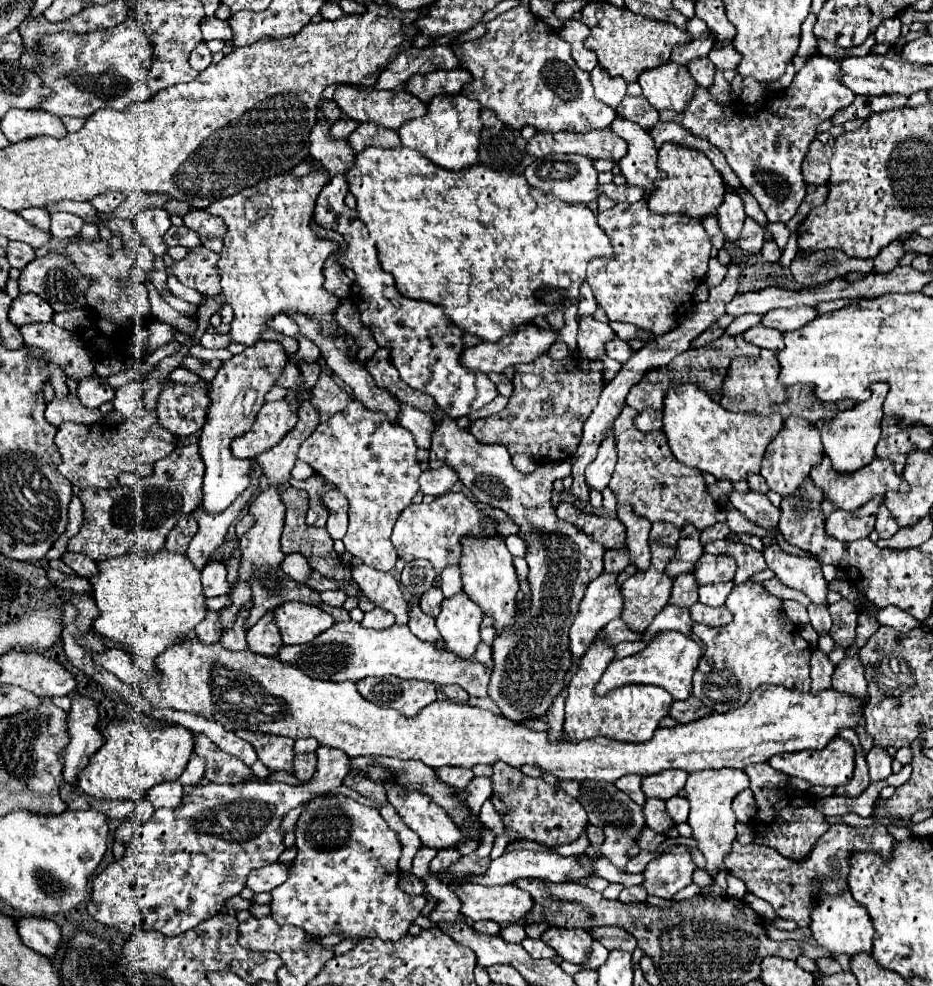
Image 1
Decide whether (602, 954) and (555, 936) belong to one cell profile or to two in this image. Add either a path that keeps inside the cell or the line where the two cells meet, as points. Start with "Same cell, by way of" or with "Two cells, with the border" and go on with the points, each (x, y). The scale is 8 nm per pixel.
Two cells, with the border (581, 964), (583, 964), (589, 958), (590, 952), (592, 951), (592, 942), (594, 941), (594, 939)

